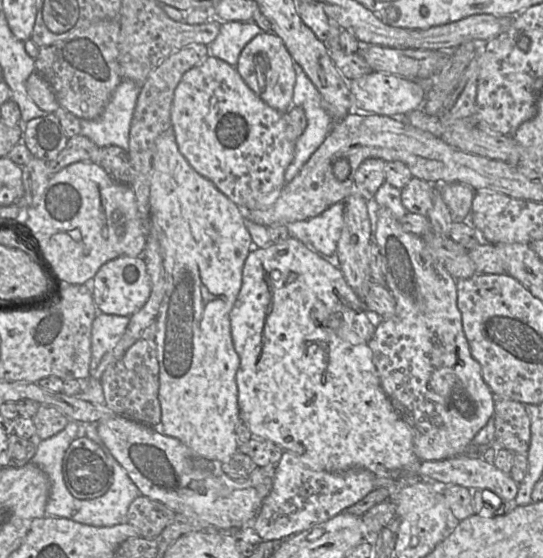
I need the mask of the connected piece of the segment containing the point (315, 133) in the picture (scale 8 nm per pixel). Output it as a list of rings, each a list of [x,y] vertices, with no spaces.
[[[293,63],[296,82],[293,91],[292,106],[301,107],[307,118],[303,134],[295,142],[294,158],[285,171],[286,184],[300,172],[314,152],[324,142],[335,125],[335,120],[326,109],[326,104],[304,70]]]

